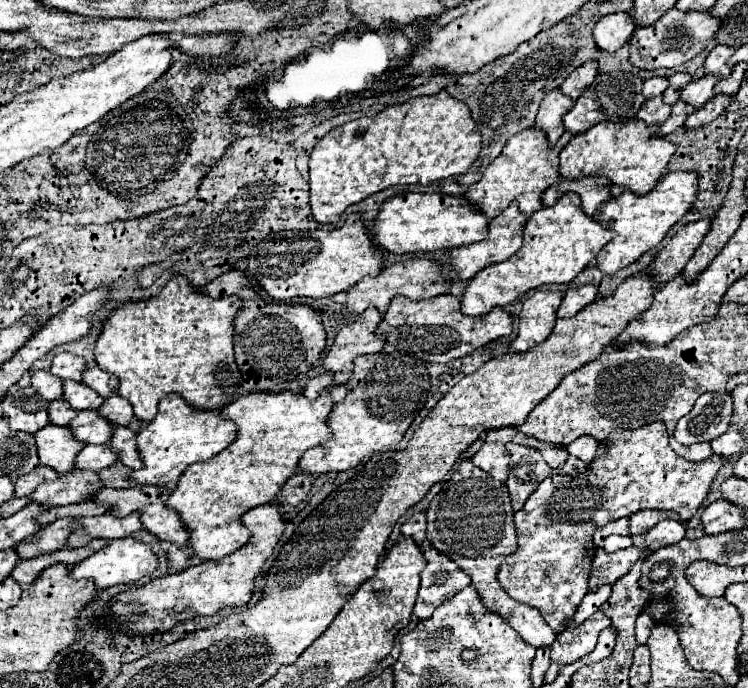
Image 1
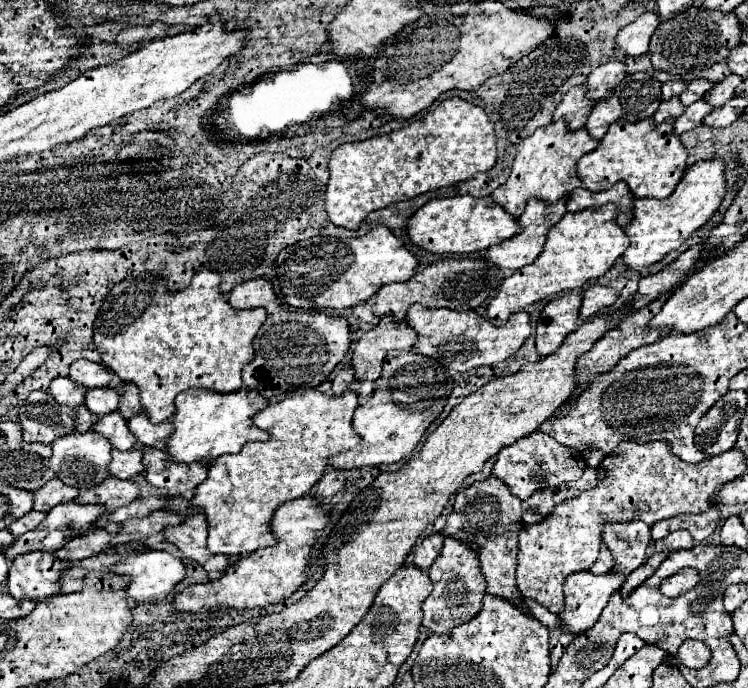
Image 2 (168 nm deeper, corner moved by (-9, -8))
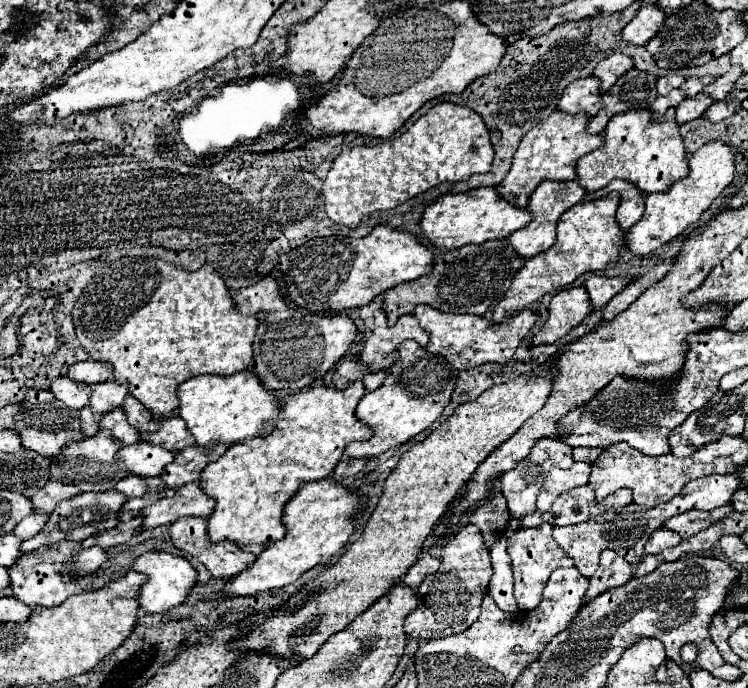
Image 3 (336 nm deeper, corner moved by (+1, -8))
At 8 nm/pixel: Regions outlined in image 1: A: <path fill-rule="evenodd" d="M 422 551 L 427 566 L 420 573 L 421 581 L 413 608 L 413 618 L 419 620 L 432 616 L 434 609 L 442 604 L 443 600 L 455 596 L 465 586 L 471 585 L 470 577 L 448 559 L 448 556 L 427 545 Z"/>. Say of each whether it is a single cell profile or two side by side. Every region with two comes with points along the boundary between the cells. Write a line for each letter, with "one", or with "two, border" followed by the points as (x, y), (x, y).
A: one

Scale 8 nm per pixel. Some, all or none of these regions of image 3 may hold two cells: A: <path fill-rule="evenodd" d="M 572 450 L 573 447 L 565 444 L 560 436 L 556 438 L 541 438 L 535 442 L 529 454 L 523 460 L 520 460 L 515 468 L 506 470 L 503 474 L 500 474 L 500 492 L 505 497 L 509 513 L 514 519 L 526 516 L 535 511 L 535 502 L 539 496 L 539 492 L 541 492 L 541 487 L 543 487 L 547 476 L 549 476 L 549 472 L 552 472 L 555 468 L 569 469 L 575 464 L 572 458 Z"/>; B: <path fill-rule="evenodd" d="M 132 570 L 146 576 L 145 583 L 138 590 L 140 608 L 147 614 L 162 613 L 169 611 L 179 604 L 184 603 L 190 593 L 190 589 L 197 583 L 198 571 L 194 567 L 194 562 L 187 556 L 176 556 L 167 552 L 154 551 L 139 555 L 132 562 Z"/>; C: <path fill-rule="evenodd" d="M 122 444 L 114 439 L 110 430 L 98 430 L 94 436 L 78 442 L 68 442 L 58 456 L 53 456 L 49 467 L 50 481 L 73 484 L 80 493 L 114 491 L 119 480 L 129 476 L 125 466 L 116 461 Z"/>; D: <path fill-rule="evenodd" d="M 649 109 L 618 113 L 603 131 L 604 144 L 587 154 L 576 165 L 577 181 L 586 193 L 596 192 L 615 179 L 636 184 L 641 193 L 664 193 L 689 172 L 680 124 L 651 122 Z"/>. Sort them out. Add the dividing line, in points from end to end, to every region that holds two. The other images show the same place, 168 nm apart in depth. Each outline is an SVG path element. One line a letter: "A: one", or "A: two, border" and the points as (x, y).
A: one
B: one
C: one
D: one

